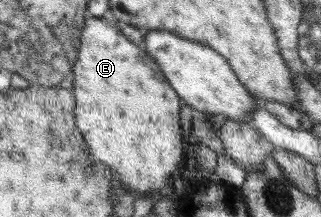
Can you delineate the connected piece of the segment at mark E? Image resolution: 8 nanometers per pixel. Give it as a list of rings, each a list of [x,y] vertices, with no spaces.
[[[89,17],[82,30],[82,50],[74,75],[75,116],[78,129],[87,138],[87,146],[91,146],[91,154],[111,168],[119,184],[137,191],[139,197],[158,197],[169,191],[169,178],[177,170],[183,154],[179,126],[181,100],[174,87],[167,84],[162,67],[151,56],[145,56],[145,50],[119,32],[117,26],[109,25],[103,17]]]

